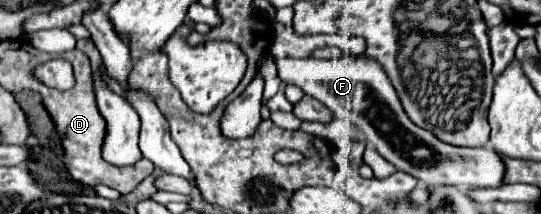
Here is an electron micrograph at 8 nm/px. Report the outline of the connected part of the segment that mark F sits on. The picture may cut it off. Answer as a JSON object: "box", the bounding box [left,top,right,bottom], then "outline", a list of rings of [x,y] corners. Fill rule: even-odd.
{"box":[277,56,503,188],"outline":[[[343,56],[343,58],[335,58],[335,60],[321,60],[321,58],[305,58],[305,60],[297,60],[297,58],[283,58],[277,60],[277,76],[283,84],[293,84],[299,86],[307,96],[317,98],[319,102],[323,102],[335,118],[347,120],[349,124],[355,124],[367,138],[367,142],[371,142],[371,146],[385,158],[389,160],[393,166],[397,166],[397,170],[409,172],[411,176],[415,176],[417,180],[425,182],[427,186],[435,186],[435,184],[455,184],[459,188],[497,188],[501,186],[503,180],[503,160],[499,158],[497,152],[487,150],[487,148],[457,148],[451,144],[441,142],[437,136],[433,136],[431,132],[415,126],[409,116],[405,114],[405,110],[401,108],[401,102],[397,98],[397,92],[387,76],[387,72],[383,70],[383,66],[367,56]]]}

